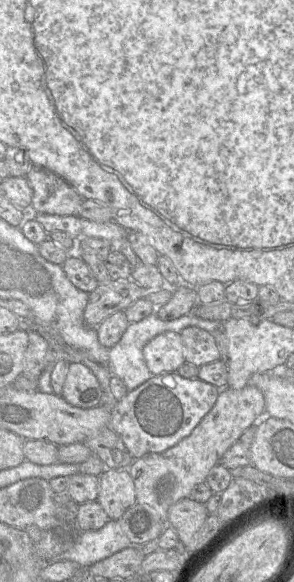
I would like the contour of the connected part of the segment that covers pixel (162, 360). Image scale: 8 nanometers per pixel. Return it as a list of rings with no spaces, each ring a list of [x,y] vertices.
[[[167,331],[157,335],[144,346],[143,356],[152,375],[176,372],[185,363],[180,333]]]

